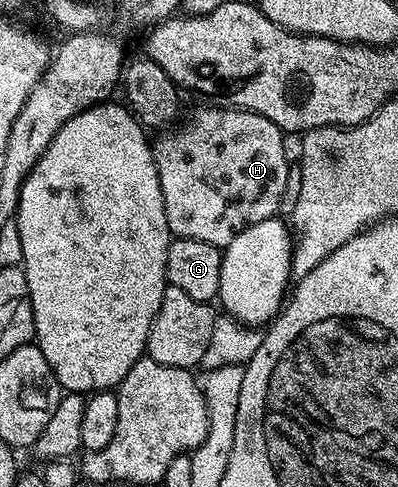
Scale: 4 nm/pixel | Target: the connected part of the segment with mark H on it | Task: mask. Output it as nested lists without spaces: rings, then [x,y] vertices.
[[[226,105],[207,106],[211,107],[199,107],[192,113],[191,119],[185,120],[186,118],[184,118],[178,125],[164,130],[160,134],[164,135],[159,140],[154,140],[153,150],[157,177],[161,181],[161,193],[165,197],[165,217],[169,221],[172,236],[177,239],[205,241],[209,245],[222,249],[229,245],[229,241],[233,241],[233,237],[237,237],[237,233],[249,229],[249,225],[257,225],[257,221],[265,221],[276,214],[278,202],[281,201],[281,195],[285,192],[286,178],[289,177],[293,167],[292,164],[287,164],[287,143],[283,140],[286,139],[285,133],[277,125],[273,125],[273,121],[269,121],[269,117],[261,117],[252,111],[238,111],[235,107]]]

